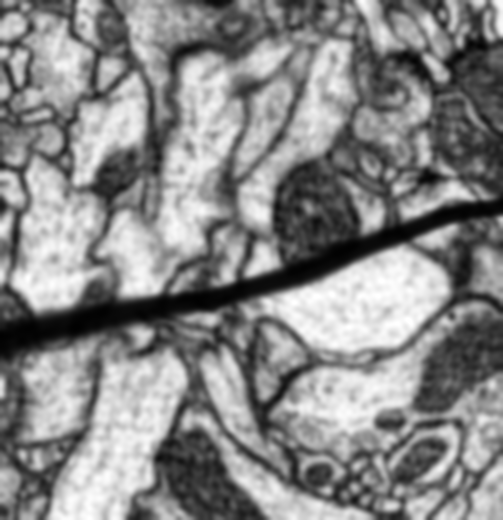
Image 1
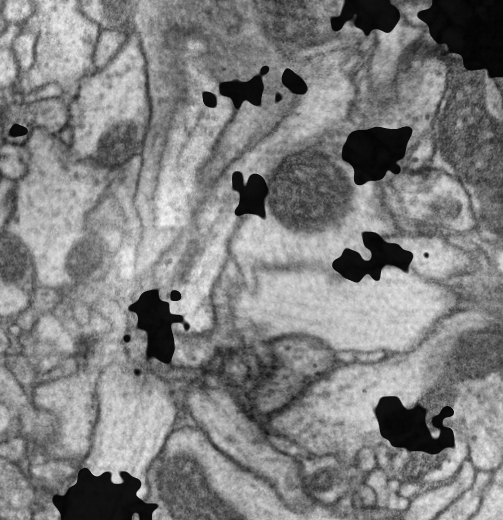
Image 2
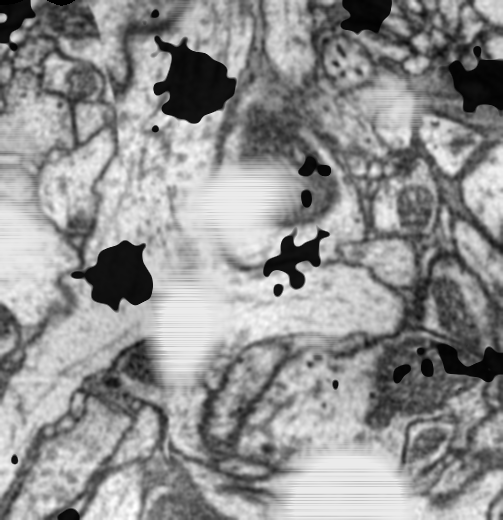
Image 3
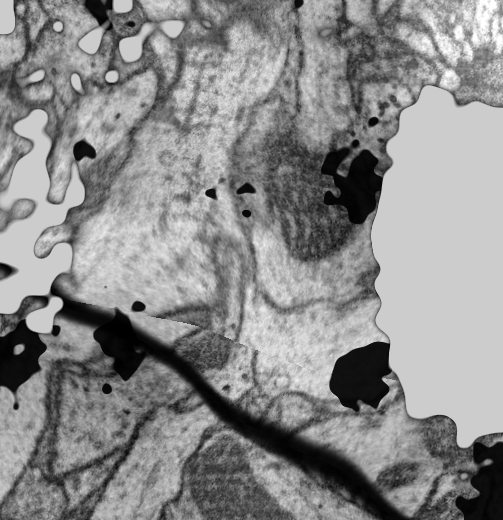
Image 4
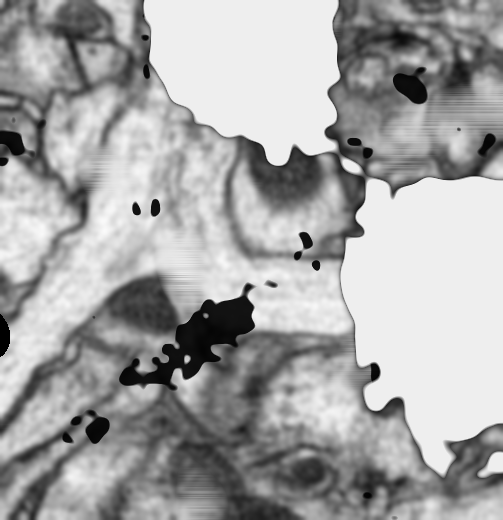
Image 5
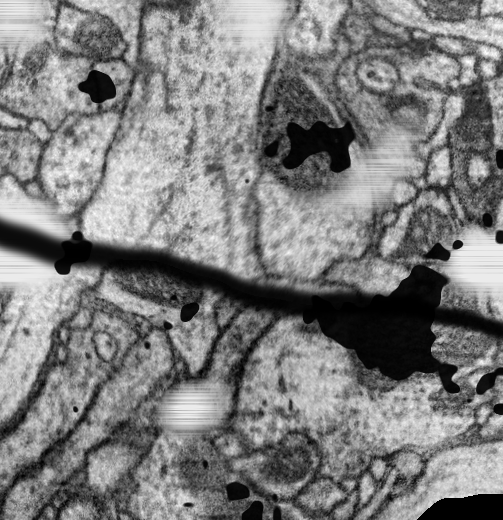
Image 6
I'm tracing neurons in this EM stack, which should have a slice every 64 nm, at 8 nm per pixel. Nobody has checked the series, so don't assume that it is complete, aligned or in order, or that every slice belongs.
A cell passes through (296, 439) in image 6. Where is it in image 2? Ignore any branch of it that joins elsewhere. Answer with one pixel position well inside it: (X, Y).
(327, 478)

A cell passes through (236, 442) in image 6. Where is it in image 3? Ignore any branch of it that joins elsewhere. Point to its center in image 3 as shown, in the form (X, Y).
(242, 470)

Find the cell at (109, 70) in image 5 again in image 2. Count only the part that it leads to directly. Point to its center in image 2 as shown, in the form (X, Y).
(110, 41)

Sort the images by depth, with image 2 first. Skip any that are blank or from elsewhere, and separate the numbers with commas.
2, 1, 4, 3, 5, 6

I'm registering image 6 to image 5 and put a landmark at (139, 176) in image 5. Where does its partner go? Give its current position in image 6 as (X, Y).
(138, 205)

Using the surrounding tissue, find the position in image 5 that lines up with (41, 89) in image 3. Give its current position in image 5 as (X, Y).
(35, 20)

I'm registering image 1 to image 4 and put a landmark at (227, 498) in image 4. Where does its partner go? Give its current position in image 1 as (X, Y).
(211, 497)

